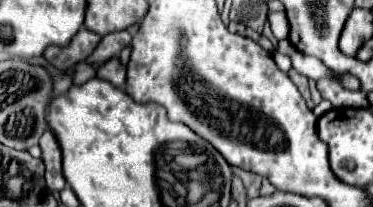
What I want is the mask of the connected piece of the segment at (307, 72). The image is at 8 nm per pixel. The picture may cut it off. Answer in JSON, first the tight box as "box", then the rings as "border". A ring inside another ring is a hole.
{"box":[290,54,332,80],"border":[[[292,54],[290,56],[292,58],[292,66],[300,72],[300,74],[304,74],[304,76],[308,76],[308,78],[312,78],[312,80],[320,80],[320,78],[324,78],[324,76],[332,76],[332,72],[328,72],[328,68],[320,62],[320,60],[316,60],[316,58],[310,58],[310,56],[306,56],[306,54]]]}

